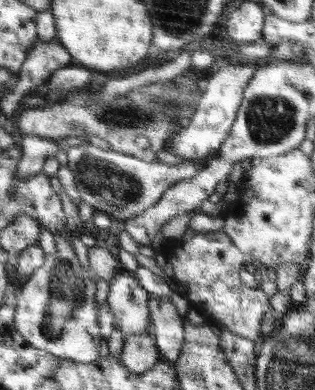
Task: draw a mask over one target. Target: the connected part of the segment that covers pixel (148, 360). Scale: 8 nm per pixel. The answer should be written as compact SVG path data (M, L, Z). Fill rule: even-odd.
M128 336L121 352L121 363L136 374L147 371L160 358L152 336Z

